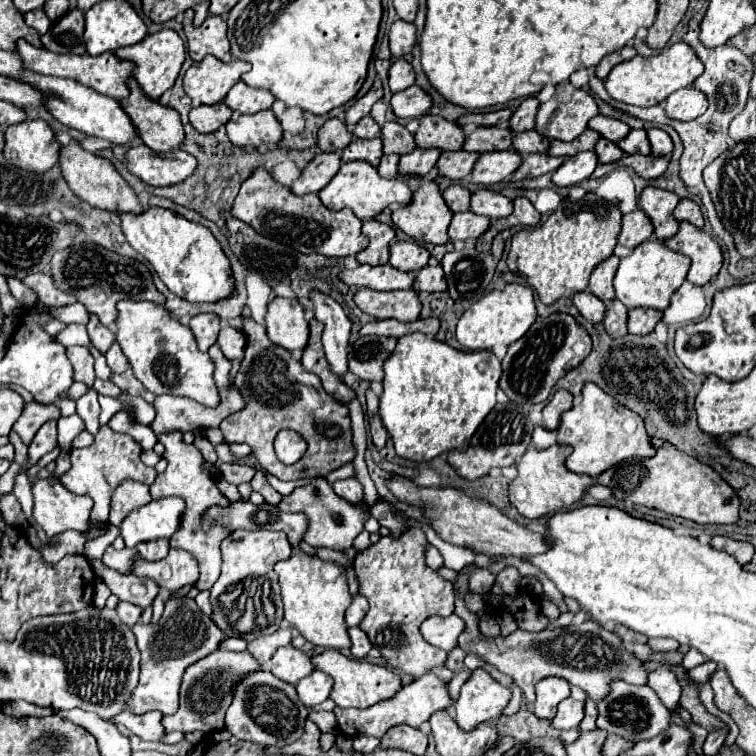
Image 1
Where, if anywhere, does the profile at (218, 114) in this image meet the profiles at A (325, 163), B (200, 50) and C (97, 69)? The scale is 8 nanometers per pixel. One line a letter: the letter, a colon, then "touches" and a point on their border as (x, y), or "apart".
A: apart
B: apart
C: apart

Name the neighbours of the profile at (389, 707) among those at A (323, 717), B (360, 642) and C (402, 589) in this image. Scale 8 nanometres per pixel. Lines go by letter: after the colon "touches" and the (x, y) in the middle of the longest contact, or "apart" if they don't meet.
A: touches (336, 721)
B: apart
C: touches (424, 673)

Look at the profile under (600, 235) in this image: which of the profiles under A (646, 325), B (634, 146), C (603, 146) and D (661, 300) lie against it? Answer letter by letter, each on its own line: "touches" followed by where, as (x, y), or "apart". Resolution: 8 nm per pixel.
A: touches (626, 322)
B: apart
C: apart
D: touches (614, 287)

